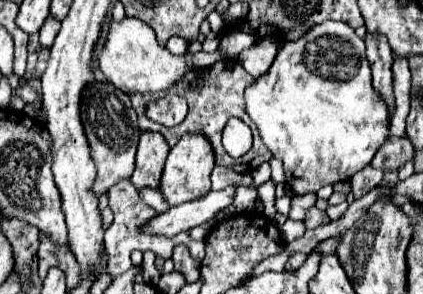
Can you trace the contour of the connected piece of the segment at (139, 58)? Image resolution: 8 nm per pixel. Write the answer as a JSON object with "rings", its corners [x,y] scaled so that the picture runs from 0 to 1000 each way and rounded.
{"rings":[[[300,58],[286,78],[262,71],[258,126],[243,160],[243,180],[234,187],[234,228],[253,276],[262,276],[277,303],[310,316],[381,316],[400,310],[423,269],[433,269],[437,248],[461,235],[499,228],[504,214],[527,207],[527,180],[518,170],[504,180],[442,180],[442,187],[404,187],[390,160],[381,160],[366,133],[366,105],[343,85],[333,65]]]}

